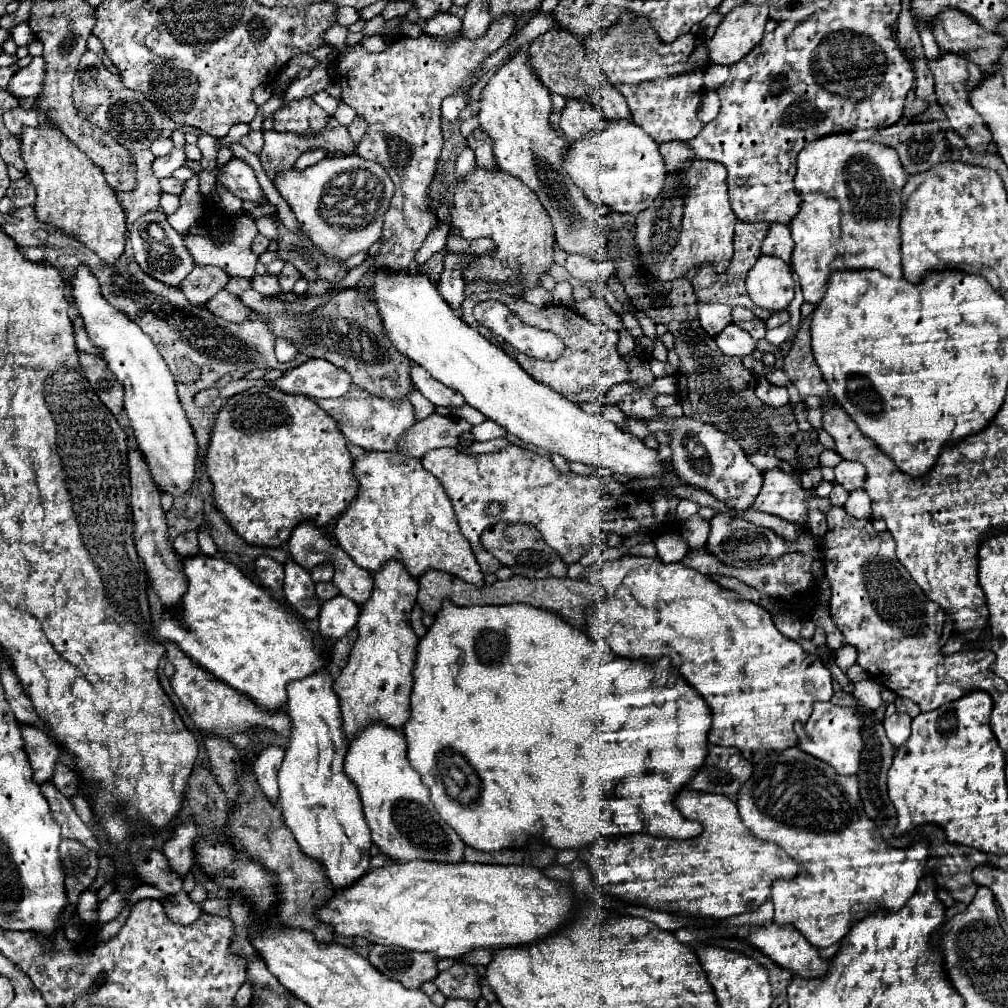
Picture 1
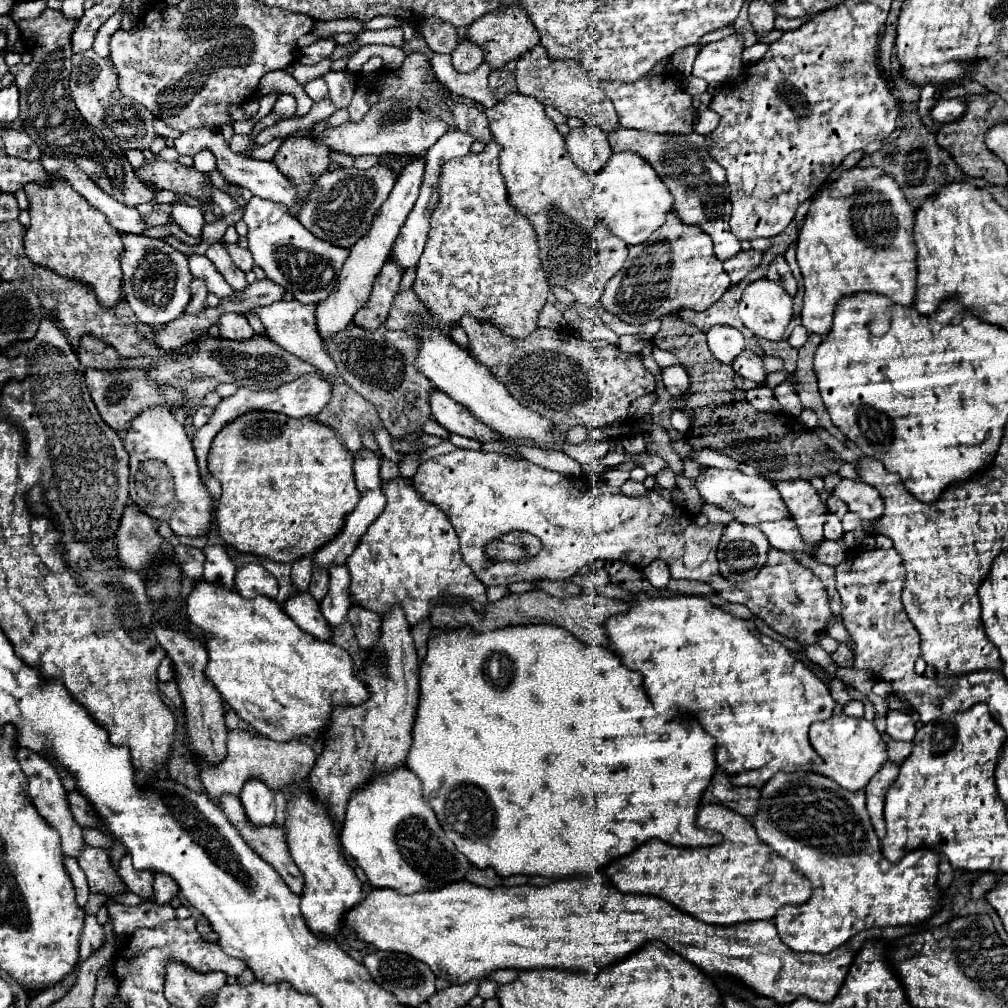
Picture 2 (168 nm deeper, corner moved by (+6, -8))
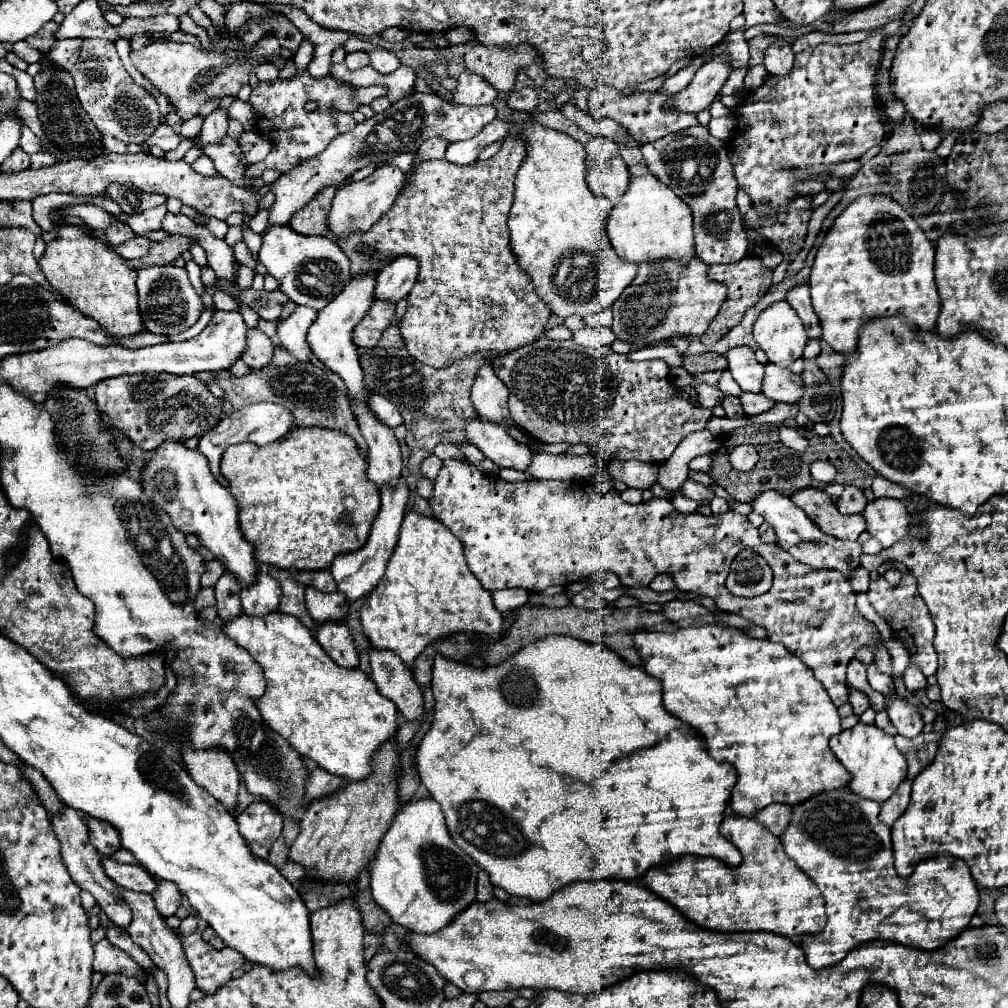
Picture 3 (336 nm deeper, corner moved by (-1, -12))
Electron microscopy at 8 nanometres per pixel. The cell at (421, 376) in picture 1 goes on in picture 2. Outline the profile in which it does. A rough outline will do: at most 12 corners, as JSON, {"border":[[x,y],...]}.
{"border":[[448,394],[430,396],[434,420],[482,444],[504,440]]}

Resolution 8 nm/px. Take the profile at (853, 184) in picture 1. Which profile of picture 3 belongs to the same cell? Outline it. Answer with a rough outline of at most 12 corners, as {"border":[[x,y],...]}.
{"border":[[891,196],[825,232],[809,288],[821,340],[865,318],[933,330],[933,244]]}

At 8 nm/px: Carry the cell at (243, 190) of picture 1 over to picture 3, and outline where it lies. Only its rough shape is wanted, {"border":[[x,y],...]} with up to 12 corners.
{"border":[[269,224],[257,260],[299,306],[323,310],[351,280],[327,236]]}

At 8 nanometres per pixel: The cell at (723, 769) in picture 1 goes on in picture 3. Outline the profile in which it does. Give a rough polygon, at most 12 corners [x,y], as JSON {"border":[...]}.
{"border":[[769,804],[753,820],[781,836],[789,824],[789,804]]}

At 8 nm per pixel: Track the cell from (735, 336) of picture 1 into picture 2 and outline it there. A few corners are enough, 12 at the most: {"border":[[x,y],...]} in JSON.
{"border":[[752,350],[736,358],[736,374],[766,384],[768,372]]}

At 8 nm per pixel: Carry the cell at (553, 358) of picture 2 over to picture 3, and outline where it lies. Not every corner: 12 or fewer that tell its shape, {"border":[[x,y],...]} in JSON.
{"border":[[541,338],[497,354],[509,422],[665,462],[709,408],[663,360]]}

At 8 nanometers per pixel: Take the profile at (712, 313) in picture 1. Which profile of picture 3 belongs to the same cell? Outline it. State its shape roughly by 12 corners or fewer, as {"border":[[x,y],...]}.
{"border":[[753,348],[727,352],[729,372],[747,392],[761,392],[763,364]]}

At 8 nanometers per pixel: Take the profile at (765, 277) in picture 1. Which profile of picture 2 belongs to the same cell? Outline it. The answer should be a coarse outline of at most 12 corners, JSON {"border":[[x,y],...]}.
{"border":[[756,280],[740,300],[740,320],[756,338],[784,340],[792,298]]}

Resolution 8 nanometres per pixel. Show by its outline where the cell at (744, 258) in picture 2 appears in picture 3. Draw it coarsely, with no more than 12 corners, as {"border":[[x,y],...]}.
{"border":[[761,258],[713,264],[711,280],[727,284],[719,314],[701,336],[717,342],[771,284]]}

